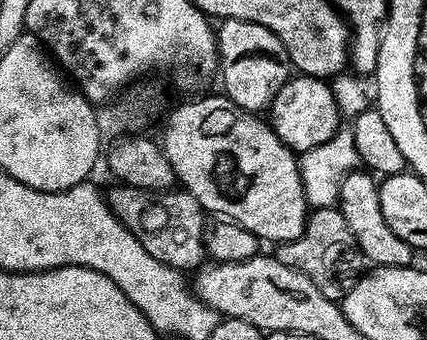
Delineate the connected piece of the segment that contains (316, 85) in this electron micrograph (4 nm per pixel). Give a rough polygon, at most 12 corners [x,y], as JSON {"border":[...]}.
{"border":[[291,76],[268,107],[299,155],[332,140],[340,115],[330,82]]}

